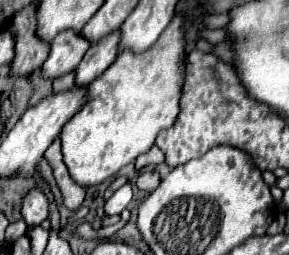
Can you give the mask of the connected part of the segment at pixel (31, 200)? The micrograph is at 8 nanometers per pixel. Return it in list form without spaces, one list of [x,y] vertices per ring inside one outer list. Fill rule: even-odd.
[[[29,190],[21,200],[21,216],[29,226],[39,226],[49,216],[47,198],[41,190]]]

